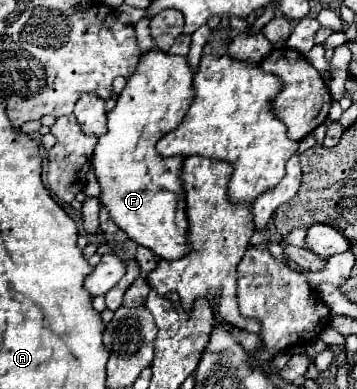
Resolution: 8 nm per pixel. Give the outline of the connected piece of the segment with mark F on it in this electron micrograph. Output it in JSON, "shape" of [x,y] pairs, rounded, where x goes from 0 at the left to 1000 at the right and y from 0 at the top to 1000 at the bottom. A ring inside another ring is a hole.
{"shape":[[[443,121],[409,131],[392,147],[392,162],[370,198],[359,198],[353,224],[331,244],[331,260],[314,285],[303,285],[303,342],[275,352],[275,368],[263,378],[258,429],[269,445],[269,460],[286,481],[280,522],[303,532],[314,563],[325,578],[387,630],[415,635],[443,666],[493,671],[515,656],[527,656],[527,558],[515,532],[515,476],[504,460],[504,440],[515,429],[515,409],[448,409],[448,393],[437,388],[437,368],[465,347],[471,337],[493,332],[527,275],[543,254],[543,183],[527,167],[527,147],[515,141],[471,141],[448,131]]]}

